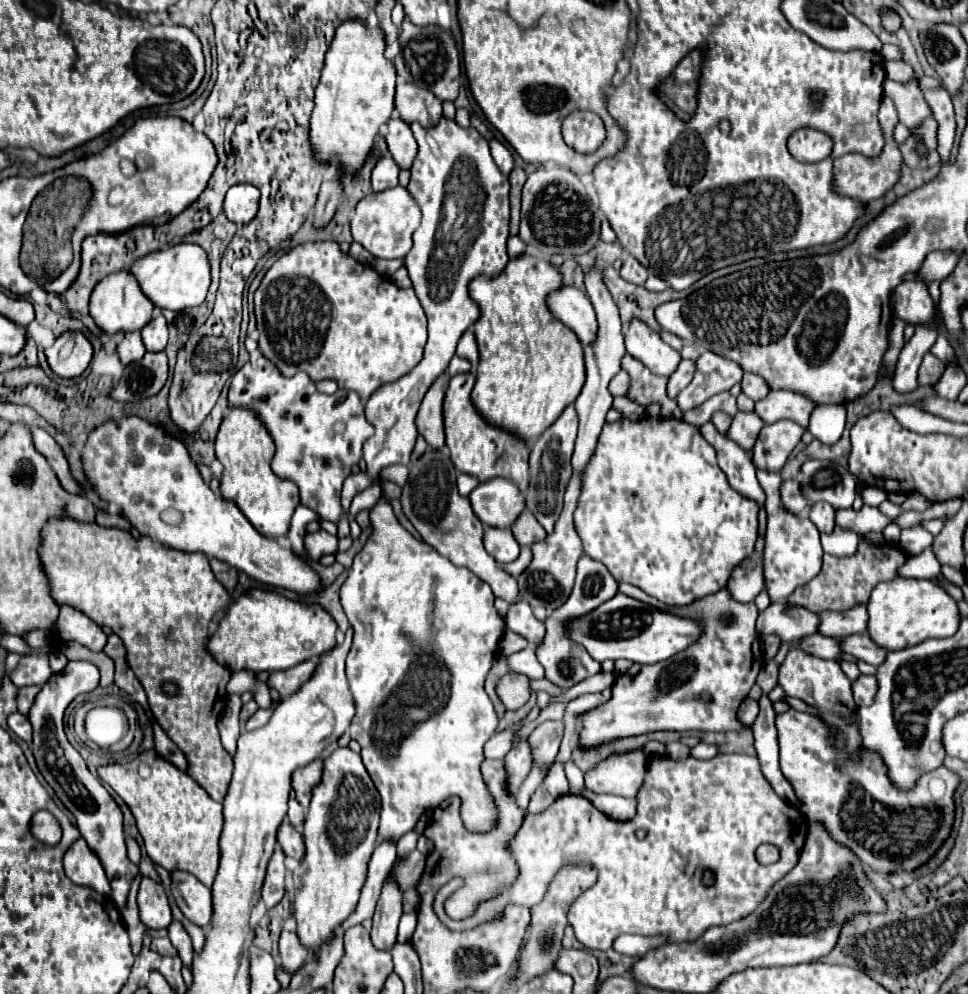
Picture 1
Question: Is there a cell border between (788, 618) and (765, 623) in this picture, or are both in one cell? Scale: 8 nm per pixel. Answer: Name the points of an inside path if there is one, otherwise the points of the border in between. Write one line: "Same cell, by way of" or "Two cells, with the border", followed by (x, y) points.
Same cell, by way of (777, 621)

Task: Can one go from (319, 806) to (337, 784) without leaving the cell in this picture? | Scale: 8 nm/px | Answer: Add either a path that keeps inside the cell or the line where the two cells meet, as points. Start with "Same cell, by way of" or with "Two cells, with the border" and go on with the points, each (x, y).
Same cell, by way of (326, 798)

